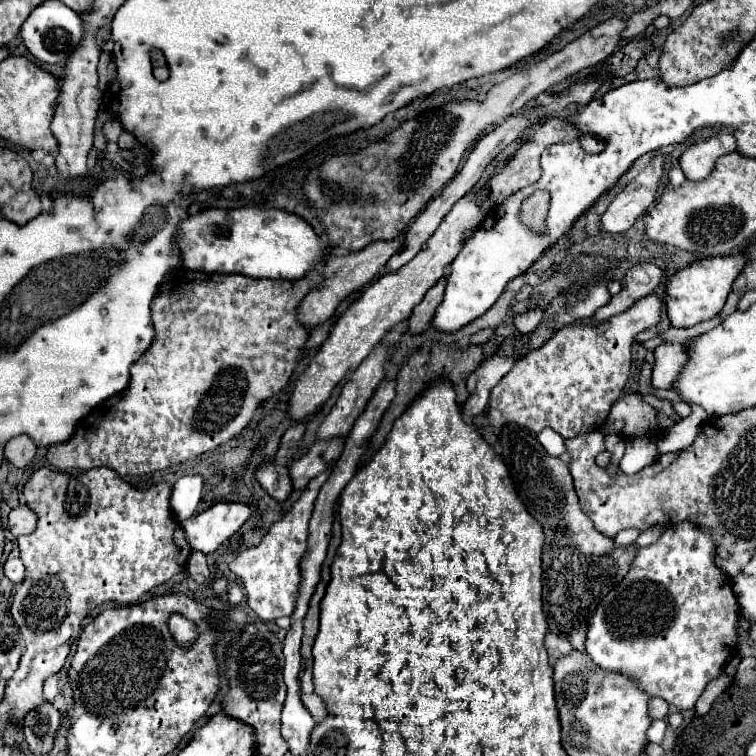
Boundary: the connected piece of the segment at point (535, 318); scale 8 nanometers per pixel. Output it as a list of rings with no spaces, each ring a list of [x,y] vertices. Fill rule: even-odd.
[[[533,306],[533,308],[529,308],[525,314],[515,316],[515,322],[513,322],[513,324],[515,324],[515,328],[517,328],[521,334],[529,334],[531,330],[537,328],[541,316],[543,316],[543,308],[541,308],[541,306]]]

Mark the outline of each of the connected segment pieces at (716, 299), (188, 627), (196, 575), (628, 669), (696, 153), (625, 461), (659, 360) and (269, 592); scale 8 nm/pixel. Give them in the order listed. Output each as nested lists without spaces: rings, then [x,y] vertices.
[[[739,250],[739,252],[729,254],[729,256],[695,260],[693,264],[689,264],[689,266],[677,270],[675,274],[667,276],[663,302],[665,302],[665,310],[667,310],[667,318],[669,318],[671,326],[689,328],[689,326],[695,326],[695,324],[709,320],[715,314],[719,314],[725,306],[725,300],[733,288],[735,278],[741,274],[747,260],[749,260],[747,252]]]
[[[171,616],[169,628],[171,628],[171,634],[175,636],[175,640],[179,644],[191,644],[197,636],[195,624],[189,622],[189,620],[183,620],[183,616]]]
[[[193,551],[187,561],[187,572],[199,584],[210,581],[210,571],[207,565],[206,556],[202,552]]]
[[[689,522],[667,528],[657,542],[637,550],[627,576],[601,600],[593,612],[585,652],[603,670],[617,670],[635,680],[651,696],[663,696],[677,708],[693,708],[705,686],[723,672],[723,666],[737,650],[739,606],[733,596],[729,578],[713,562],[715,544]]]
[[[719,132],[707,140],[691,144],[679,158],[679,164],[689,180],[703,180],[713,168],[715,160],[727,152],[735,152],[737,144],[731,134]]]
[[[635,436],[635,438],[627,438],[625,444],[625,456],[619,462],[619,468],[625,474],[635,474],[639,470],[643,470],[645,466],[655,462],[657,452],[657,440],[649,438],[649,436]]]
[[[659,344],[653,352],[655,366],[653,366],[653,386],[655,388],[673,388],[675,376],[679,368],[687,362],[687,352],[679,344]]]
[[[327,468],[327,472],[323,472],[323,476],[317,476],[317,480],[313,480],[305,488],[301,498],[293,504],[293,508],[279,522],[275,522],[271,526],[271,530],[263,536],[259,546],[255,546],[251,550],[241,550],[235,556],[235,560],[229,564],[231,572],[243,582],[251,610],[263,622],[273,622],[281,616],[291,616],[295,610],[295,602],[299,598],[299,584],[301,584],[299,562],[307,550],[307,534],[309,534],[307,524],[311,518],[311,510],[313,510],[317,492],[329,474],[331,474],[331,468]]]

